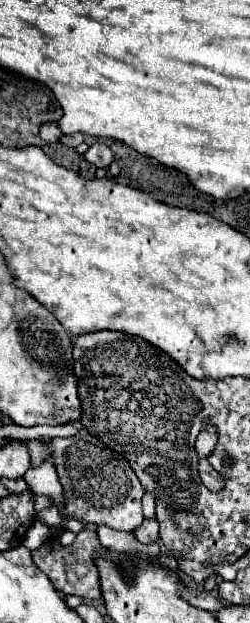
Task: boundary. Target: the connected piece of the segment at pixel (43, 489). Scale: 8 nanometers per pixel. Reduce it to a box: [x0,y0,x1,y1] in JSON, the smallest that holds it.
[24,440,70,522]

